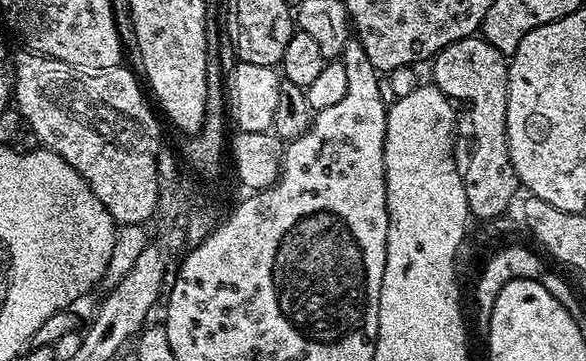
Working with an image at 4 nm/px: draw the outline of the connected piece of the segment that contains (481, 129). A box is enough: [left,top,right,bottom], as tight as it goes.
[430,37,521,221]

